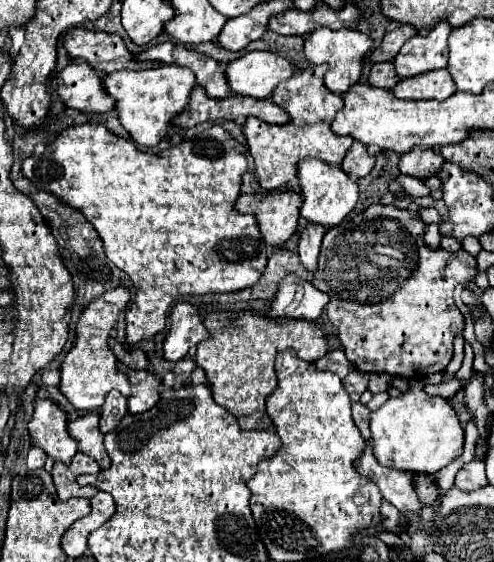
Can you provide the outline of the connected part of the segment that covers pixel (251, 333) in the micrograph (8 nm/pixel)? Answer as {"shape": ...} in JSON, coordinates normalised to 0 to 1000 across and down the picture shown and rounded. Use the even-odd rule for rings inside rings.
{"shape":[[[490,550],[490,553],[429,553],[413,560],[413,582],[425,593],[425,603],[409,607],[397,621],[397,649],[417,660],[421,671],[421,689],[429,692],[433,714],[449,721],[462,735],[470,735],[490,763],[547,763],[551,749],[534,728],[538,710],[555,689],[563,685],[559,664],[555,664],[555,635],[563,625],[591,617],[607,639],[619,642],[640,642],[660,632],[664,625],[664,607],[648,582],[640,575],[615,571],[615,568],[547,568],[543,560],[510,550]]]}

